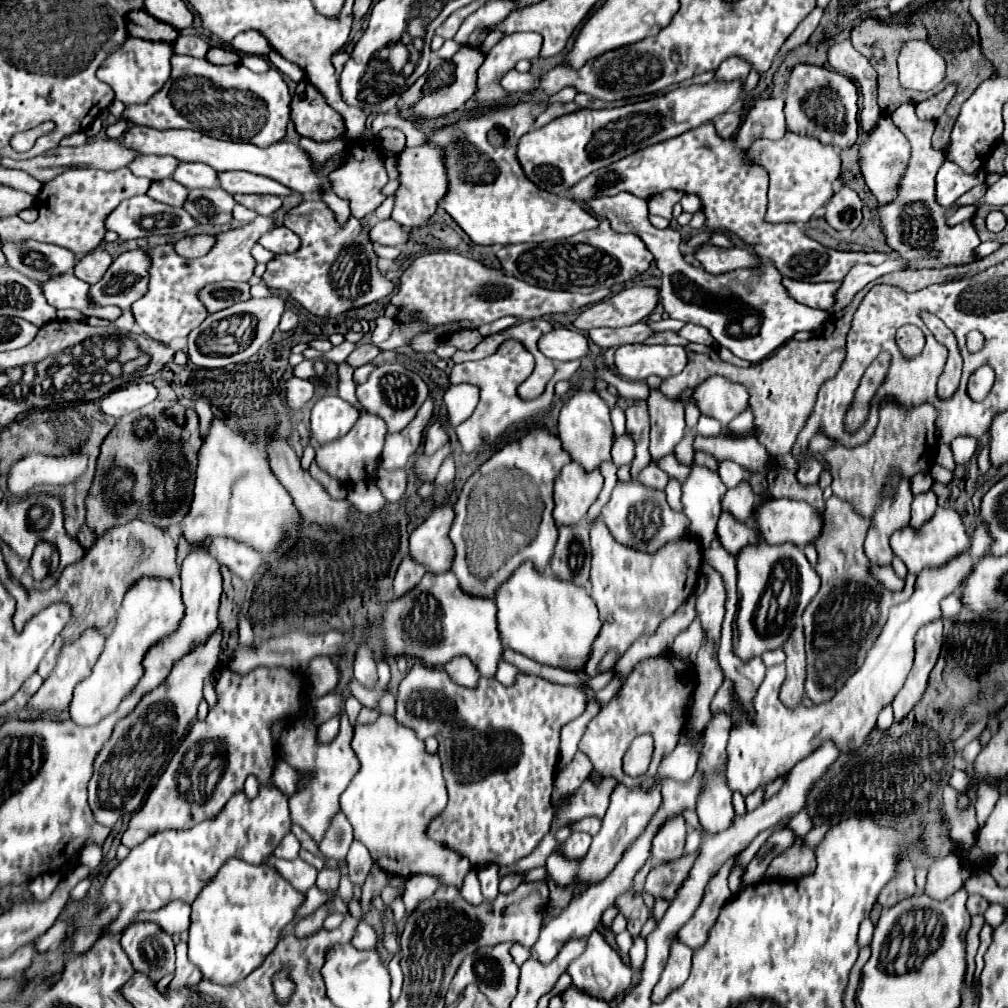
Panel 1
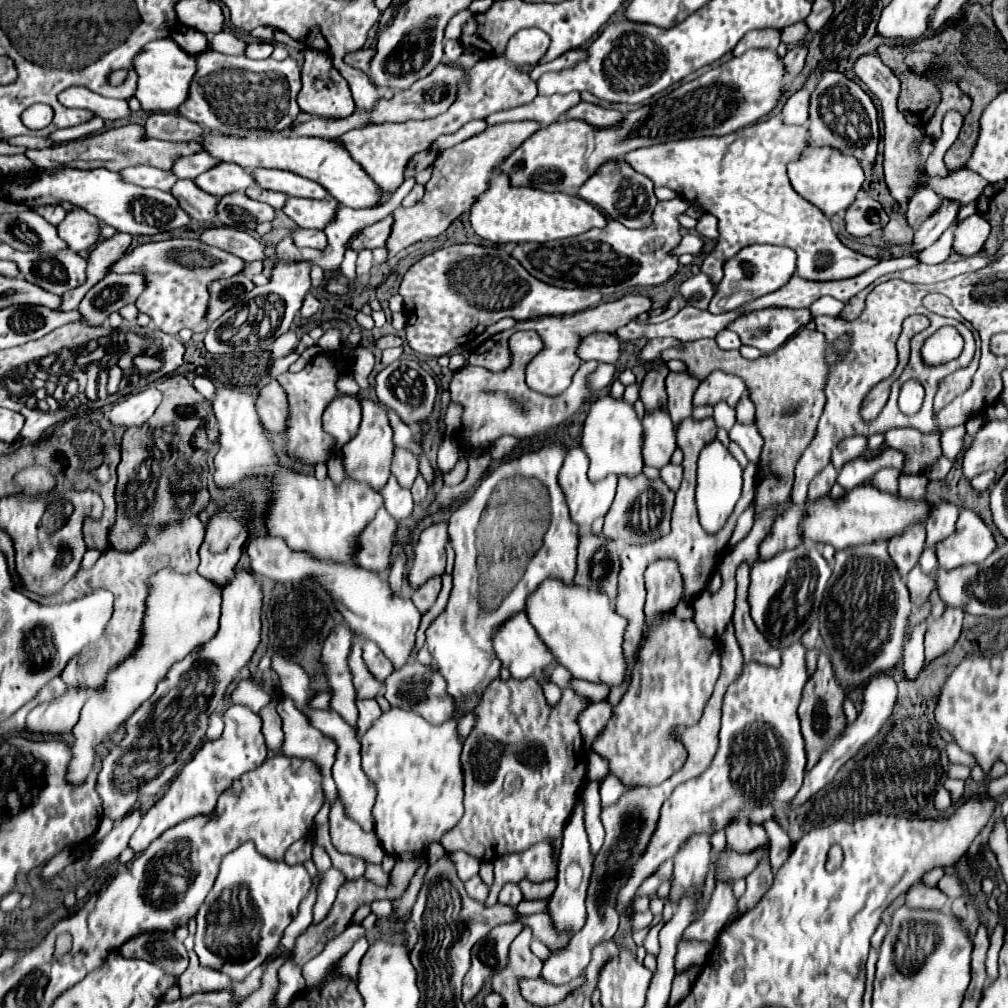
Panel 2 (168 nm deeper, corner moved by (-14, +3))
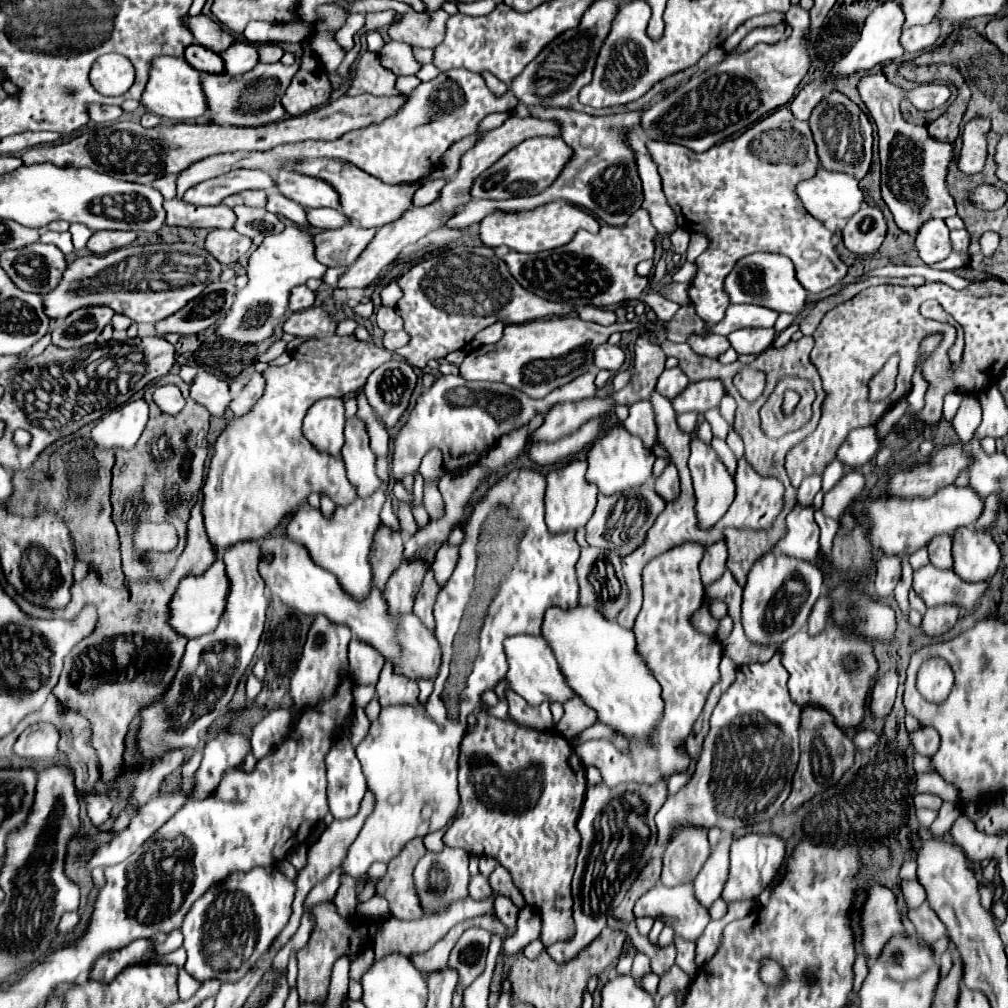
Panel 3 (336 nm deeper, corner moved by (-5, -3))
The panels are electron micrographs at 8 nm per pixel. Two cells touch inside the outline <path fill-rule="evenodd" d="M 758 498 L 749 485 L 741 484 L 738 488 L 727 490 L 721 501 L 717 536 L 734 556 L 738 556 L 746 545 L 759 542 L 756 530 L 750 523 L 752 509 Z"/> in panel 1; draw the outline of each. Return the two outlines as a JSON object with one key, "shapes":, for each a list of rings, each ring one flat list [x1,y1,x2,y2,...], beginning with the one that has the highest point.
{"shapes":[[[741,484,738,488,726,491,721,501,721,512,728,512,736,521,750,521,752,509,758,498,749,485]],[[721,512,717,524,717,536,734,556,738,556,739,551,746,545,759,542,756,530,753,530,750,521,736,521,728,512]]]}

